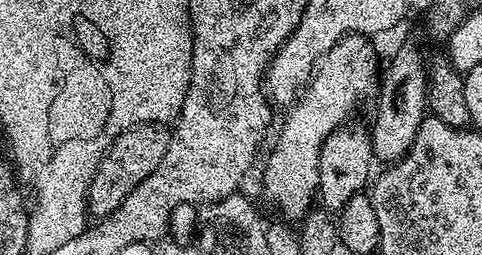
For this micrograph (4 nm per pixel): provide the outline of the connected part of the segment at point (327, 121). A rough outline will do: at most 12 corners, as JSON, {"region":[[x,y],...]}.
{"region":[[346,34],[287,109],[264,196],[313,207],[320,148],[378,88],[373,41]]}

